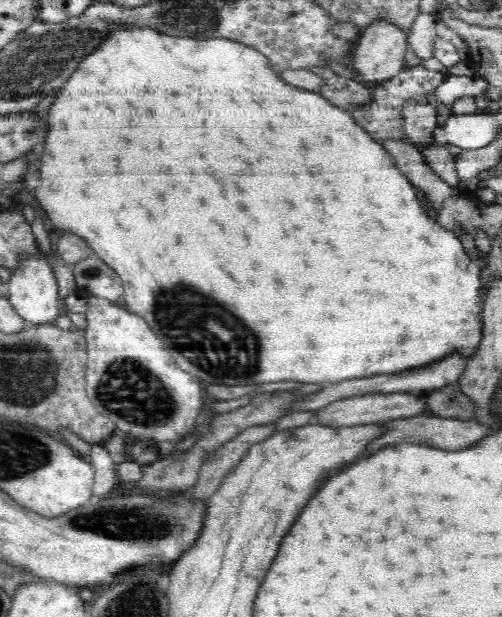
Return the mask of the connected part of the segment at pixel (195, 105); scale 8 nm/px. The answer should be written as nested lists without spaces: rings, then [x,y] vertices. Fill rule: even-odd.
[[[123,26],[113,29],[109,39],[98,47],[82,59],[65,85],[60,87],[61,91],[48,110],[49,137],[45,139],[43,155],[37,166],[41,184],[35,193],[37,207],[46,213],[54,228],[82,237],[96,257],[117,272],[124,289],[123,307],[140,314],[148,322],[181,369],[199,377],[205,385],[255,385],[289,379],[303,383],[333,381],[334,384],[343,379],[399,373],[411,367],[439,363],[451,355],[465,356],[467,361],[476,355],[483,337],[480,315],[482,265],[469,258],[461,240],[452,231],[443,229],[421,211],[423,201],[415,197],[417,193],[412,183],[399,171],[394,157],[370,137],[351,113],[333,105],[318,92],[285,82],[266,63],[265,56],[233,40],[167,37],[157,30]],[[315,173],[323,173],[321,183],[313,183]],[[285,229],[295,229],[295,253],[269,253],[269,247],[283,247]]]

